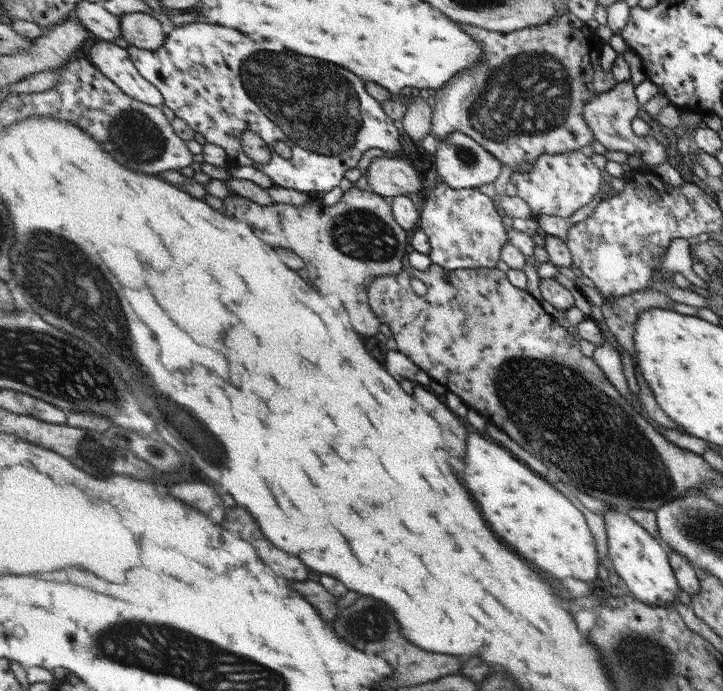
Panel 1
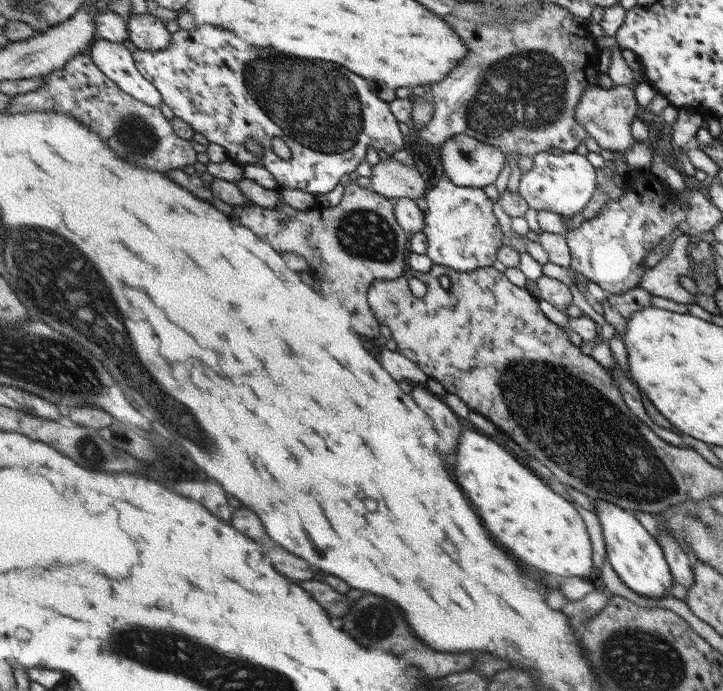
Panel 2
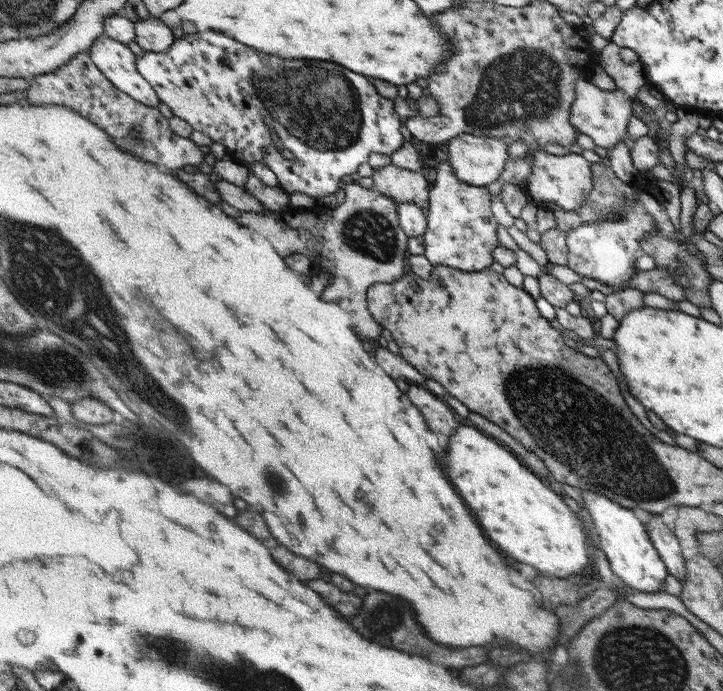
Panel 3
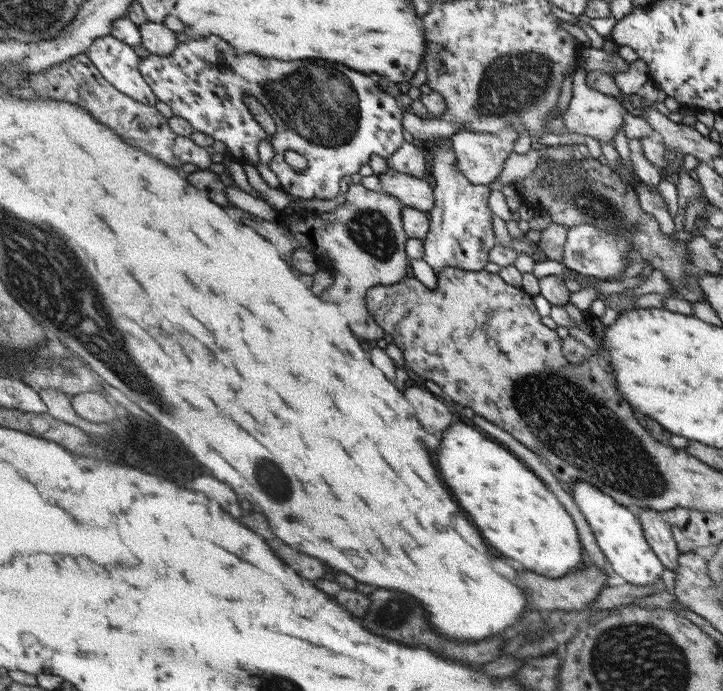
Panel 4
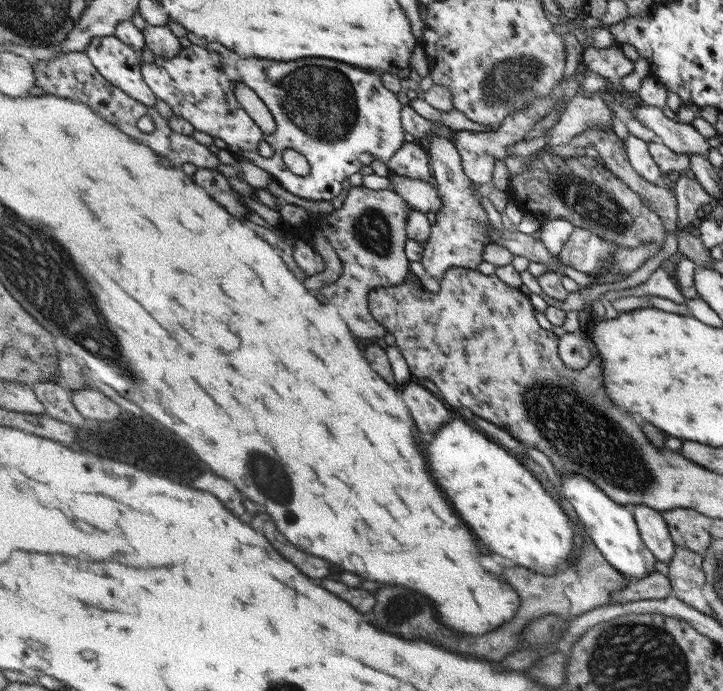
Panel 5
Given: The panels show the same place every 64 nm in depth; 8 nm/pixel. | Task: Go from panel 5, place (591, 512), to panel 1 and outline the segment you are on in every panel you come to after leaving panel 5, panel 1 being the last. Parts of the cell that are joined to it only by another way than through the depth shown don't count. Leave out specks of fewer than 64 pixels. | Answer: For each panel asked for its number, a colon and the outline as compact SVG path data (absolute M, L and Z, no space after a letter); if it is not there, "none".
1: M609 510L603 520L607 530L607 554L611 556L613 568L617 576L625 582L629 594L651 608L675 608L679 604L681 588L669 564L667 552L659 546L659 540L653 540L639 524L635 524L621 510Z
2: M595 500L595 510L599 518L605 550L607 550L607 562L613 566L615 576L621 578L623 586L631 590L635 596L641 596L645 600L661 600L667 596L673 596L673 574L669 570L669 564L665 560L665 552L661 550L659 542L655 542L645 528L633 518L633 512L625 512L623 508L609 504L605 500Z
3: M583 492L581 496L585 502L585 510L589 512L589 516L595 524L595 530L599 534L601 552L607 556L611 570L615 572L617 578L623 580L625 588L629 588L637 594L663 592L665 590L665 578L669 576L669 572L667 572L667 566L663 564L663 560L659 556L659 550L649 540L649 532L647 532L645 524L641 524L629 508L615 504L613 500L605 498L605 496L591 494L591 492Z
4: M585 482L583 484L573 484L573 490L575 490L573 500L579 504L581 514L589 522L589 526L593 530L593 536L597 540L597 546L605 554L607 562L611 564L611 570L615 574L619 574L625 580L625 584L633 584L637 588L655 586L661 578L663 564L655 556L651 546L647 544L639 518L635 518L625 506L617 504L607 494L599 492L597 488L591 488L591 484L585 484Z

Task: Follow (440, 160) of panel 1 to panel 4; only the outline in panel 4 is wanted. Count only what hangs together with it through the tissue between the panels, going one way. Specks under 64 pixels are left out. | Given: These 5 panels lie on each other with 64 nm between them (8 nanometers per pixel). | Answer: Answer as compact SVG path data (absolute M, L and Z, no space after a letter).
M465 130L453 136L449 144L457 154L459 172L475 186L485 188L499 178L503 166L513 156L513 142L517 136L517 130L501 132L499 136L473 134Z

